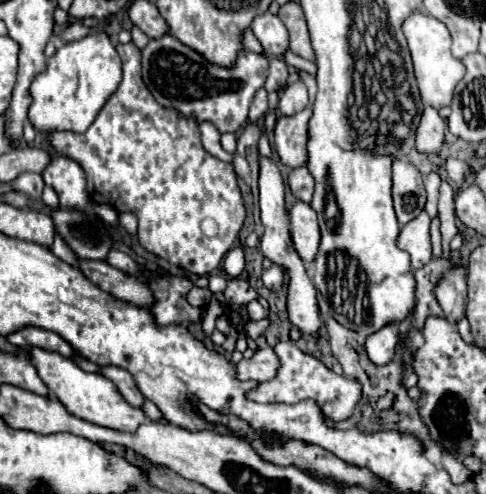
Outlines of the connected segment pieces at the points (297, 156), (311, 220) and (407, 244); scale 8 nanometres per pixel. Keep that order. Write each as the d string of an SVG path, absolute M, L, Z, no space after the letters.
M306 107L304 111L280 117L274 129L274 147L280 157L280 161L288 167L304 165L306 155L306 141L308 141L308 117L312 115L312 109Z
M296 201L288 211L288 221L290 221L290 235L294 249L298 251L302 261L308 263L314 261L320 243L316 211L308 203Z
M422 211L416 219L402 225L398 235L398 247L406 251L412 259L412 269L424 267L432 259L432 247L430 247L430 217L426 211Z

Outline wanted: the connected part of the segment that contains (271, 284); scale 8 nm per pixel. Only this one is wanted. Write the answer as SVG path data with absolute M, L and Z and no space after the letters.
M272 265L270 269L264 269L264 273L262 273L262 281L264 281L264 285L266 285L268 289L272 289L272 291L280 289L282 283L284 283L284 271L282 271L282 267Z

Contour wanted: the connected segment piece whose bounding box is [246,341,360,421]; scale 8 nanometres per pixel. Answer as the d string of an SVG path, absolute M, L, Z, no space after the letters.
M280 341L272 349L278 355L278 373L274 379L258 383L254 389L250 389L246 393L248 399L258 401L258 403L276 403L276 401L278 403L298 403L304 399L312 399L322 409L324 417L328 417L332 421L344 421L354 413L356 403L360 399L360 383L358 381L336 375L324 363L314 359L312 355L302 353L292 341L288 341L288 343Z

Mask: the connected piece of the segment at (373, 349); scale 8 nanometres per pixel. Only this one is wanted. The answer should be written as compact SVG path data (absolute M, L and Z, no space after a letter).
M388 323L380 331L368 335L366 351L368 351L370 361L376 365L390 363L390 359L394 355L396 341L398 341L398 325L396 323Z

